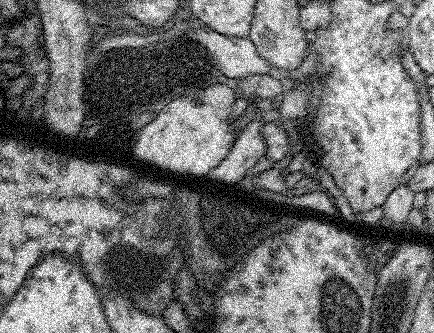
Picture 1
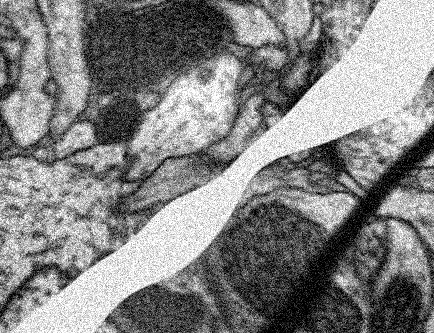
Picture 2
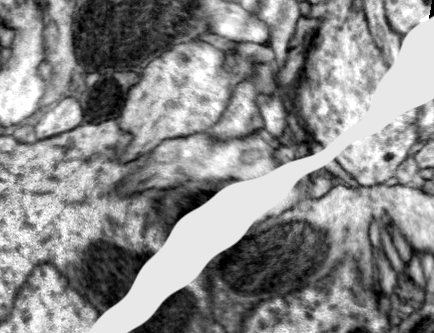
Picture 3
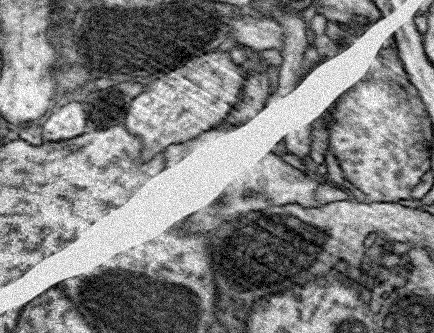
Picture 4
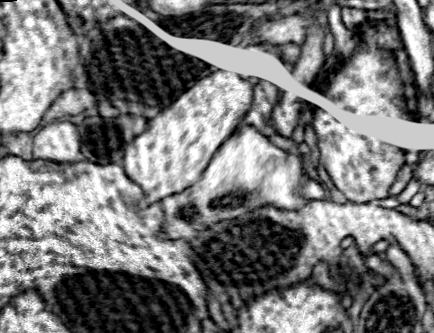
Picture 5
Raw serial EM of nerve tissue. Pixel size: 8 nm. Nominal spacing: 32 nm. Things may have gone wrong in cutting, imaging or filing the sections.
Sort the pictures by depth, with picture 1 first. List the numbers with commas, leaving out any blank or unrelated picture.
1, 2, 3, 4, 5

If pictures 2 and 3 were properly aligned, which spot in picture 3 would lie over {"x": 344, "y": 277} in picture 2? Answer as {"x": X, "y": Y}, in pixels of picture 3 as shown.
{"x": 379, "y": 321}

